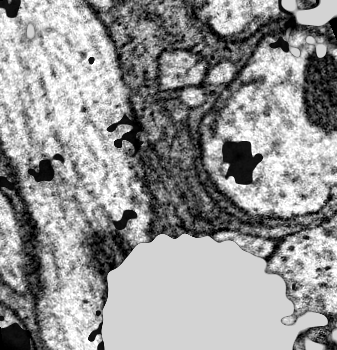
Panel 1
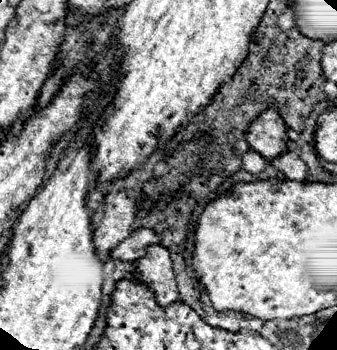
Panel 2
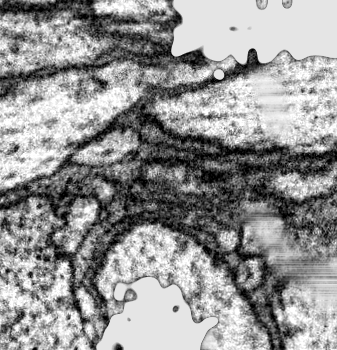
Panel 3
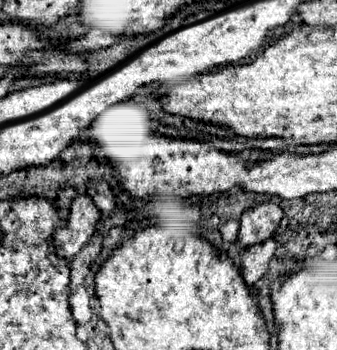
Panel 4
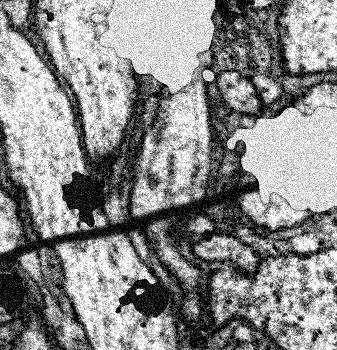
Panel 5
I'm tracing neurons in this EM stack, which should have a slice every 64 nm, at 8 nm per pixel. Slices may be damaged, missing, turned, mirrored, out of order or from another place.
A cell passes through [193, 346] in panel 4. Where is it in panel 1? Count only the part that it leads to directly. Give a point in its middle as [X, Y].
[300, 125]

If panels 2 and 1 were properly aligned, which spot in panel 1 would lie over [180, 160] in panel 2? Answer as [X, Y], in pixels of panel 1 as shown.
[154, 155]

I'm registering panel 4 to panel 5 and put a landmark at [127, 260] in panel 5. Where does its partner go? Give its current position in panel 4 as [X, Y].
[70, 125]

